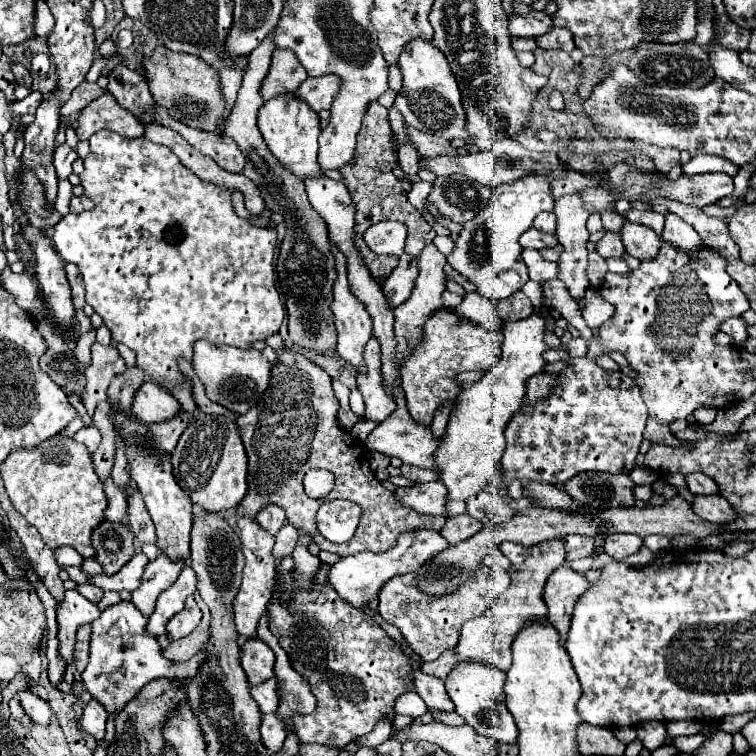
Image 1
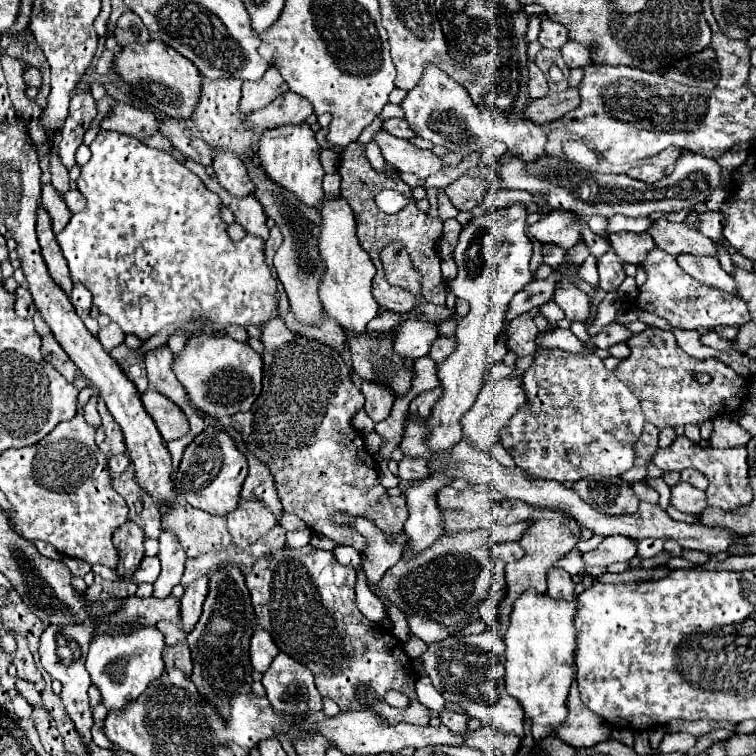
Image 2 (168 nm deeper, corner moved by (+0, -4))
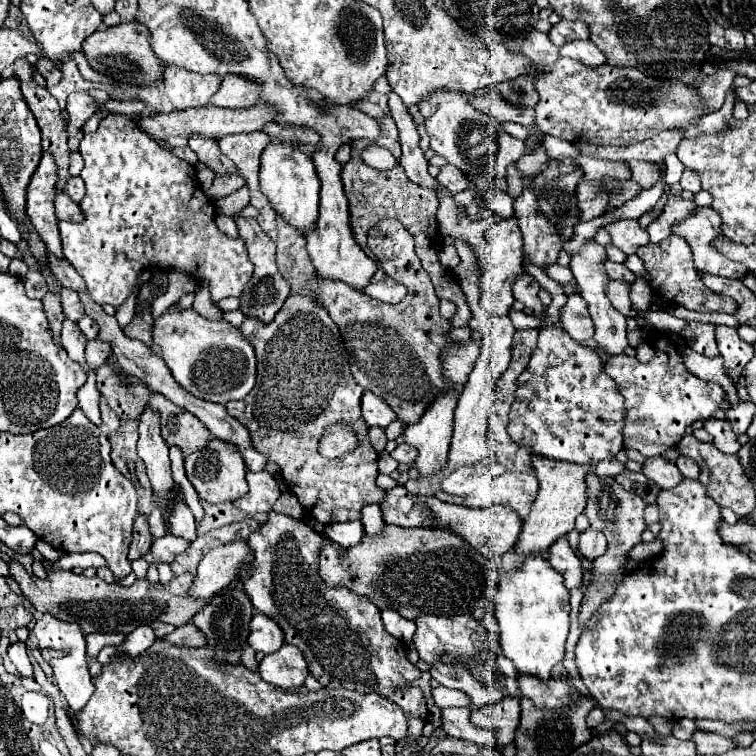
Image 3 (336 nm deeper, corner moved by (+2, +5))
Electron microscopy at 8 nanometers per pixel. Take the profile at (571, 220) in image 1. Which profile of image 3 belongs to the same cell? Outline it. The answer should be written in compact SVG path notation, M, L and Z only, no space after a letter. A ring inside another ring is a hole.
M567 295L567 303L559 311L559 321L563 329L575 339L575 341L585 341L593 337L593 323L587 311L587 303L581 295Z

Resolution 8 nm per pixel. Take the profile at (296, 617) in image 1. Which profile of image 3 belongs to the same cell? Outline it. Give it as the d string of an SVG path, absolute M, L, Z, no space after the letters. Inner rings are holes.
M271 511L267 523L263 523L263 527L259 527L259 531L255 531L255 533L249 537L249 549L251 549L253 561L251 561L251 565L243 565L243 567L241 567L243 571L239 571L239 577L241 577L241 581L243 581L243 587L245 587L245 591L247 591L249 599L251 599L251 603L253 603L253 607L255 607L257 611L261 611L263 615L271 617L271 619L281 627L281 631L285 633L285 643L295 645L295 647L299 647L299 649L303 651L305 661L307 661L307 665L309 665L309 673L311 673L323 687L327 687L327 689L339 689L339 687L343 687L343 689L355 689L355 691L359 691L359 693L379 693L379 695L383 695L383 697L393 697L393 703L397 703L397 705L405 711L405 717L408 721L407 737L399 742L404 742L405 746L409 747L413 745L413 743L417 741L417 737L421 735L421 729L423 729L425 719L427 719L427 701L425 701L425 697L423 697L421 687L407 687L407 681L419 679L421 673L419 673L419 669L417 669L415 665L411 665L411 663L407 661L405 643L399 641L399 639L395 639L393 635L389 635L389 633L385 631L385 627L383 627L383 623L381 623L381 617L379 617L379 609L377 609L367 597L355 595L353 591L349 591L349 589L343 587L343 585L329 587L329 585L321 579L321 575L319 575L319 557L321 557L321 551L323 551L323 545L325 545L325 543L327 543L327 537L319 535L317 531L313 531L313 529L311 529L309 525L305 525L303 521L293 519L293 517L289 517L289 515L283 515L283 513L273 513L273 511Z

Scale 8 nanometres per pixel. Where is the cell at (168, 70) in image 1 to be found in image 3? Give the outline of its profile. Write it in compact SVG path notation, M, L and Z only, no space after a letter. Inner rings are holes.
M137 21L121 23L115 27L101 25L101 29L95 31L95 35L87 39L87 43L83 43L83 53L95 71L111 77L117 83L127 83L135 87L157 87L167 67L167 63L163 63L151 49L149 29Z

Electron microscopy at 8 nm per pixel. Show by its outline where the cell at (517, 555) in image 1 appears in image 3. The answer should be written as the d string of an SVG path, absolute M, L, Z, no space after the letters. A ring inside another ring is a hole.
M393 487L387 491L387 497L379 505L383 511L385 523L401 525L401 527L447 527L455 531L457 535L469 539L469 543L481 551L487 559L499 559L503 553L511 551L519 539L521 531L521 519L501 507L487 507L487 509L471 509L471 507L461 507L461 505L449 505L443 503L435 497L423 499L423 495L409 495L403 487Z

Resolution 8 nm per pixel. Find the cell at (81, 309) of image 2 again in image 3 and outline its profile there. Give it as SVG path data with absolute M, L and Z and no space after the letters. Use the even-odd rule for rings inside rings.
M61 289L61 305L63 305L63 311L65 315L71 319L71 321L79 321L85 311L83 311L83 303L77 295L77 291L71 291L71 289Z

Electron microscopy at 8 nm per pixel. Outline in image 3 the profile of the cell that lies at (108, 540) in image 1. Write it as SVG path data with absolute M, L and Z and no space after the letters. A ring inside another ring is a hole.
M137 515L135 527L133 527L133 541L131 541L129 555L127 555L129 561L143 557L149 551L151 543L153 543L153 539L151 539L151 533L149 533L149 527L147 527L147 517Z

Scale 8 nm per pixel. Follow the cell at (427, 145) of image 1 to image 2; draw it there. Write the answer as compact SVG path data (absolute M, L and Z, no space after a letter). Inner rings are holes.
M387 118L387 120L383 120L383 130L387 130L389 134L393 134L393 136L397 136L397 138L405 138L405 140L409 140L409 138L413 138L415 134L413 134L413 130L409 128L409 124L407 124L407 120L399 120L399 118Z

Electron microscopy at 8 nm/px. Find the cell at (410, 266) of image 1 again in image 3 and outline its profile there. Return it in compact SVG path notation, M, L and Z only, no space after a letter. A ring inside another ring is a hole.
M365 391L361 397L361 413L363 413L363 419L367 421L367 425L371 425L371 427L385 429L393 419L397 419L395 411L381 397L377 397L371 391Z

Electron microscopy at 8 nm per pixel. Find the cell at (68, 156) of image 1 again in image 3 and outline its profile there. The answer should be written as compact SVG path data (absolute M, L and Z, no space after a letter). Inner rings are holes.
M77 91L71 93L67 99L67 137L75 137L81 129L81 125L95 113L97 103L93 97L89 97L89 93L85 91Z

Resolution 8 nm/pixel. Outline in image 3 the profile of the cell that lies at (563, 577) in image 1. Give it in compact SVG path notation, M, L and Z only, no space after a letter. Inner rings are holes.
M561 537L557 539L551 547L549 547L549 563L551 567L563 575L565 579L565 587L567 589L575 589L581 585L583 573L581 573L581 561L579 557L573 553L573 549L569 547L567 539Z

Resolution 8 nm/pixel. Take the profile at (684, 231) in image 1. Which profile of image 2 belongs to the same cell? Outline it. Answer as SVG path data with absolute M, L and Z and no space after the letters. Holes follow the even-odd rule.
M681 254L677 256L679 266L689 272L693 278L697 278L703 284L709 284L713 288L721 288L725 292L737 294L737 288L733 288L733 276L729 276L717 258L711 256L689 256L689 254Z

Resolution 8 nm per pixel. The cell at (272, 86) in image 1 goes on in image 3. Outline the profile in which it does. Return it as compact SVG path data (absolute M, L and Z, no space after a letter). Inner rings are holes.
M225 75L221 89L217 91L217 95L211 97L211 105L243 109L243 107L255 105L261 93L263 93L263 87L259 87L257 81L243 75Z

